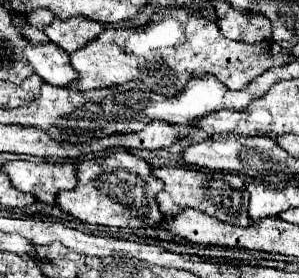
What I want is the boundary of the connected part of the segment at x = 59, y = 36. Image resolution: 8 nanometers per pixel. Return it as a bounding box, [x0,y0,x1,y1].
[44,17,104,53]

